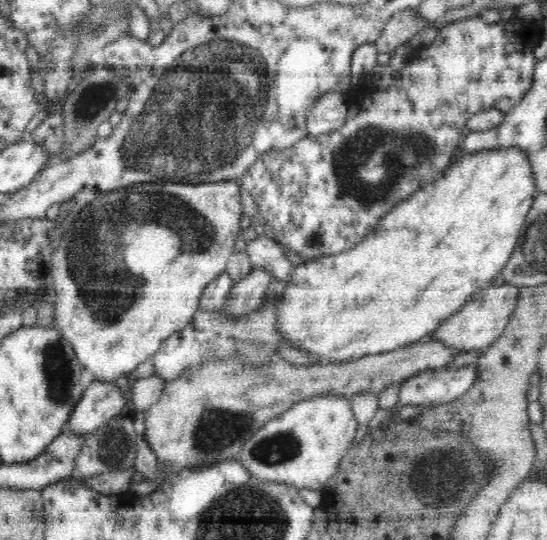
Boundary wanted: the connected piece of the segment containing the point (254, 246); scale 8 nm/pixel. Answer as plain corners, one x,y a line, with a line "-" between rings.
265,233
256,236
246,243
246,254
251,258
254,267
265,268
271,278
287,280
294,266
285,256
277,241
265,236

